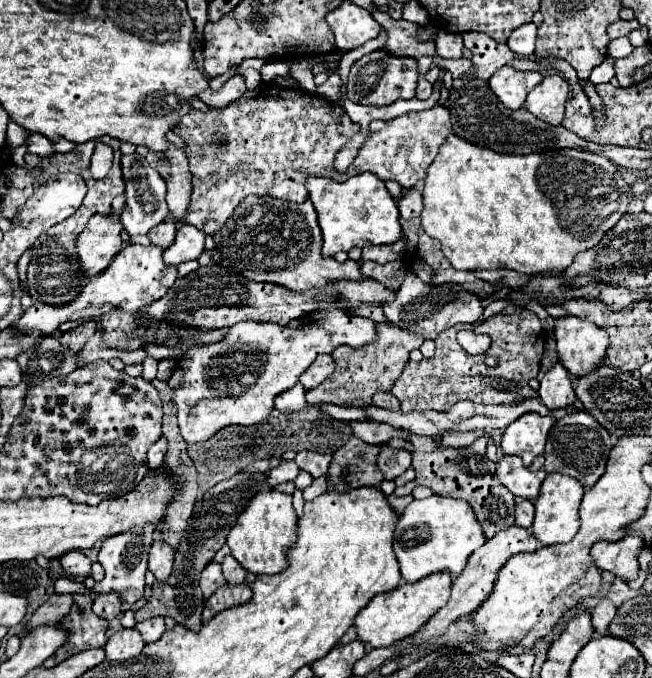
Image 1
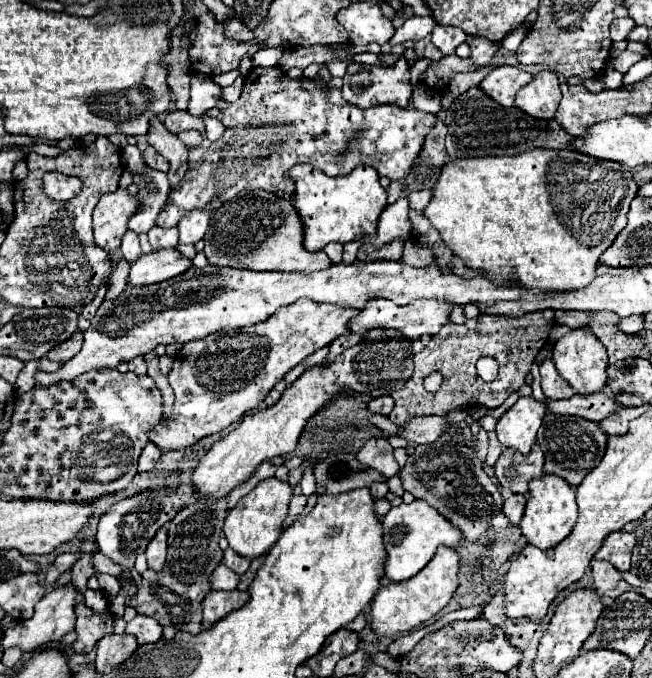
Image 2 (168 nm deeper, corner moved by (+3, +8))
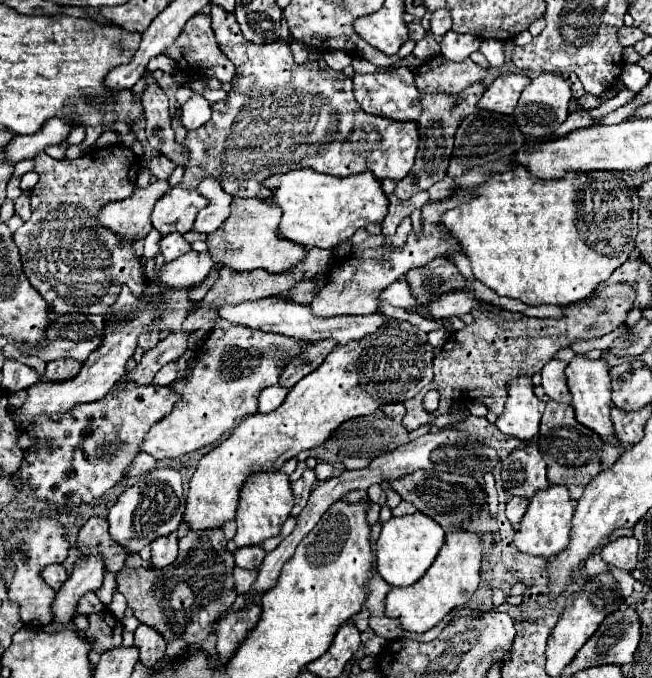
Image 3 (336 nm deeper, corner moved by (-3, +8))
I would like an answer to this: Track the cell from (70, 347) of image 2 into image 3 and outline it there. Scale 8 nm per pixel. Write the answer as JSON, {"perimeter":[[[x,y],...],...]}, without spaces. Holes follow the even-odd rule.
{"perimeter":[[[51,360],[47,362],[47,372],[45,372],[45,380],[67,380],[73,378],[79,372],[81,364],[77,364],[77,360]]]}

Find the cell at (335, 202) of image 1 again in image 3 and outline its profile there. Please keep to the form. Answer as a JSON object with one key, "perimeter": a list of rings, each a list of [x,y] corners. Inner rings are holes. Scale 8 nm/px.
{"perimeter":[[[293,170],[267,178],[265,186],[275,188],[273,202],[283,210],[279,236],[311,248],[335,248],[337,244],[351,240],[359,228],[381,224],[389,206],[381,180],[377,180],[369,170],[345,178],[319,174],[315,170]]]}

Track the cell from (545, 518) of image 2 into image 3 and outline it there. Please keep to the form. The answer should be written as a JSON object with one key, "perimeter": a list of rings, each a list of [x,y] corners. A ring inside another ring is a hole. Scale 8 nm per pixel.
{"perimeter":[[[549,486],[545,490],[537,490],[535,496],[531,498],[531,504],[519,522],[519,530],[515,534],[515,546],[531,556],[543,556],[551,558],[557,556],[561,550],[567,548],[569,544],[569,534],[571,534],[571,518],[575,510],[575,500],[571,500],[569,490],[565,486]]]}

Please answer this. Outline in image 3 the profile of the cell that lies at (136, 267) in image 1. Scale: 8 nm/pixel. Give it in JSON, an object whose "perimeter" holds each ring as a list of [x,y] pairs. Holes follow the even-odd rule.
{"perimeter":[[[187,252],[179,256],[177,260],[165,262],[159,270],[159,282],[167,286],[179,286],[189,288],[195,284],[201,284],[209,270],[215,268],[209,252]]]}

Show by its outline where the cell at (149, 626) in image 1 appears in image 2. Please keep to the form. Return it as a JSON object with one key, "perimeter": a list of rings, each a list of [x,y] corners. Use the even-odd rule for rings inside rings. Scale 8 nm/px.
{"perimeter":[[[137,614],[131,622],[127,622],[125,628],[127,634],[133,634],[139,644],[153,644],[161,638],[161,626],[157,620],[151,620],[147,616]]]}

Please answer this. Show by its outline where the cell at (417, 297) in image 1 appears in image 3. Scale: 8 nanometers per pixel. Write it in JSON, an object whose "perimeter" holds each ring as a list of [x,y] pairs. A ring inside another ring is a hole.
{"perimeter":[[[277,296],[263,298],[257,302],[243,302],[243,304],[225,304],[219,308],[219,316],[229,320],[237,326],[249,326],[265,332],[295,336],[299,340],[325,340],[333,338],[337,344],[347,344],[351,340],[361,340],[367,334],[373,334],[379,326],[385,326],[389,320],[381,312],[373,312],[369,316],[335,316],[335,318],[317,318],[311,314],[309,306],[295,304],[291,300],[277,300]]]}

